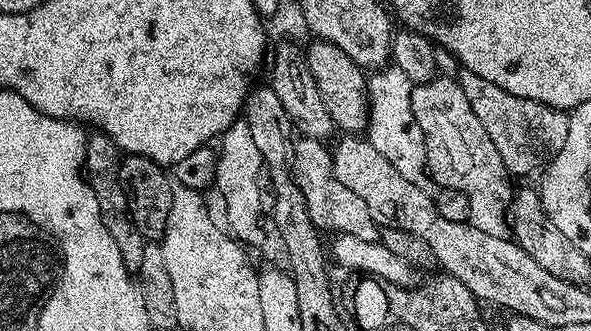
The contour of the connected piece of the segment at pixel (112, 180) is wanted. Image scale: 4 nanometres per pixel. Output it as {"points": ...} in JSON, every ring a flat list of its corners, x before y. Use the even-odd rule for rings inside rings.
{"points":[[95,131,88,136,85,160,83,160,87,184,97,195,101,219,105,223,109,235,113,235,113,243,117,243,117,251,121,251,121,259,125,263,125,267,132,271,138,271,141,267,141,255,145,255,145,247,148,242,136,227,131,214,127,212,127,196,119,178,120,160,121,151,117,147,117,143,113,143,113,139,109,139,109,135]]}

